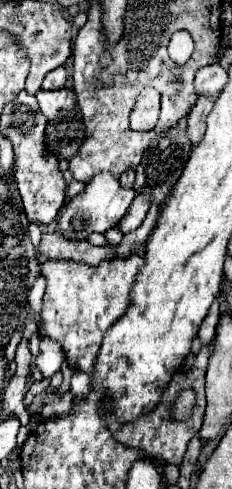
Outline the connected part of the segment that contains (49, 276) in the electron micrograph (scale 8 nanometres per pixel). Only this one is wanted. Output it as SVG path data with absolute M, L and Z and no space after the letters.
M138 254L104 260L98 266L88 266L72 260L48 260L42 266L42 272L46 276L46 292L40 312L40 334L52 338L62 346L66 360L74 370L82 370L94 376L94 364L104 332L126 314L130 306L130 292L142 266L144 256Z

